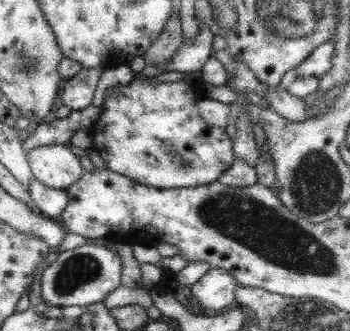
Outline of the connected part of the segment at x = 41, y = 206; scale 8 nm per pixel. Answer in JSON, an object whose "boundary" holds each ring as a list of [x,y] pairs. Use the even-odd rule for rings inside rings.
{"boundary":[[[34,177],[28,179],[27,189],[30,193],[31,208],[43,217],[57,219],[66,207],[68,195],[65,189],[50,188]]]}

